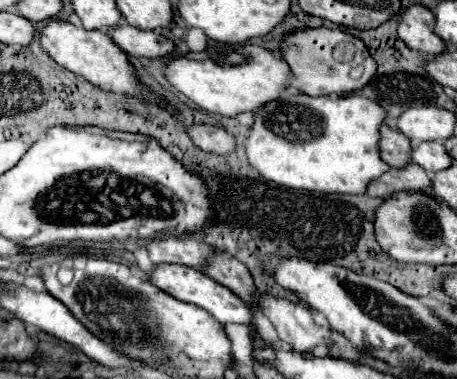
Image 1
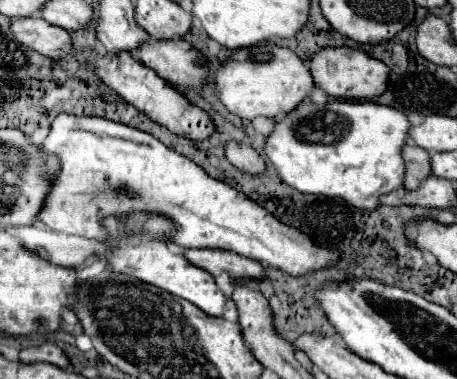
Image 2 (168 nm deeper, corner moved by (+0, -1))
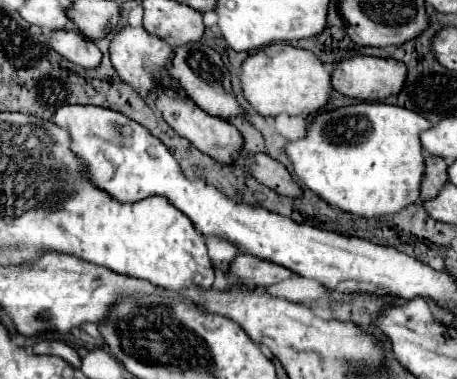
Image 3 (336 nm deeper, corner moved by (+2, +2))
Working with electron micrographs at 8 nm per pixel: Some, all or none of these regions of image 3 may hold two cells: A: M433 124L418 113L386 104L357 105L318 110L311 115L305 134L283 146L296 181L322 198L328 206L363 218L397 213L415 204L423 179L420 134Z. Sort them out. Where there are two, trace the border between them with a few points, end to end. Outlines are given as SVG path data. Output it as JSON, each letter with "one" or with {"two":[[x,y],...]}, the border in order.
{"A":"one"}

